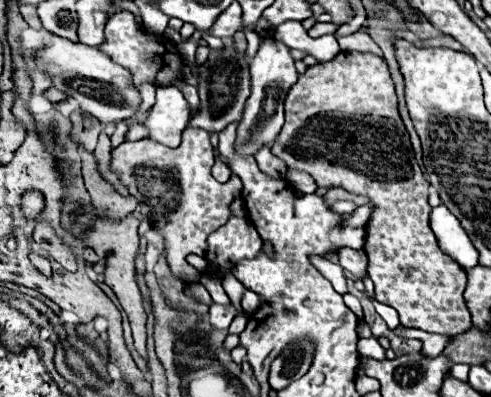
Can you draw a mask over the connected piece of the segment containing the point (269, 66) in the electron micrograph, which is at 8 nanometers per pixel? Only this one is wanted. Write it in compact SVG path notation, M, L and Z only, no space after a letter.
M263 40L255 58L249 66L251 72L251 96L245 102L243 116L237 126L237 154L241 156L255 156L265 144L271 146L283 126L283 100L287 90L297 82L297 70L293 66L293 58L289 48L277 40Z

